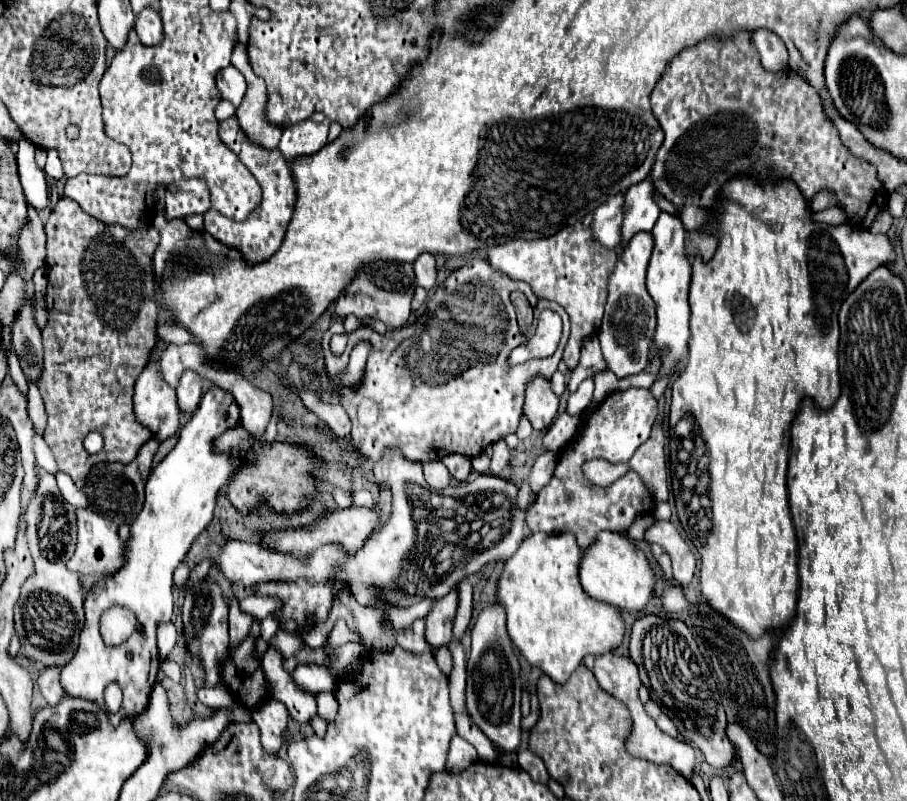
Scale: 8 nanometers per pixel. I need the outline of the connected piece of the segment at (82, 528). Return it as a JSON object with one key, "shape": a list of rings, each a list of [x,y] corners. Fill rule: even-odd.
{"shape":[[[77,509],[77,527],[77,547],[73,557],[67,561],[67,569],[93,577],[103,577],[117,571],[121,567],[121,555],[125,547],[125,543],[121,545],[121,539],[117,537],[117,525],[89,509]]]}

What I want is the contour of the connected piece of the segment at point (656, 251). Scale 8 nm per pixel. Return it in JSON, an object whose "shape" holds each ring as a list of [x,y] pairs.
{"shape":[[[661,211],[655,227],[653,227],[653,255],[647,271],[647,289],[649,295],[653,297],[657,305],[657,331],[653,339],[653,349],[657,351],[657,357],[661,359],[663,367],[657,375],[657,379],[663,379],[673,373],[675,365],[679,359],[687,357],[689,353],[689,339],[691,339],[691,329],[689,329],[689,319],[691,319],[691,309],[689,309],[689,287],[691,287],[691,261],[685,253],[685,231],[679,219],[667,211]]]}

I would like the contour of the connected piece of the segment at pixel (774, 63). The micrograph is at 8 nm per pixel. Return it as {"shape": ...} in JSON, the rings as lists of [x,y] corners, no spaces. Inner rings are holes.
{"shape":[[[759,29],[751,35],[751,43],[759,51],[761,65],[767,71],[787,69],[787,47],[775,33],[771,33],[767,29]]]}

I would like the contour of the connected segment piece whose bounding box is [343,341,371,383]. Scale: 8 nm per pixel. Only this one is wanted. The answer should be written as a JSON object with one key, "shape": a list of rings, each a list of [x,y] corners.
{"shape":[[[359,341],[355,345],[355,349],[351,351],[347,375],[343,377],[343,379],[347,379],[347,383],[359,383],[359,379],[363,377],[363,369],[365,369],[365,361],[369,357],[369,351],[371,351],[371,343],[367,343],[367,341]]]}

